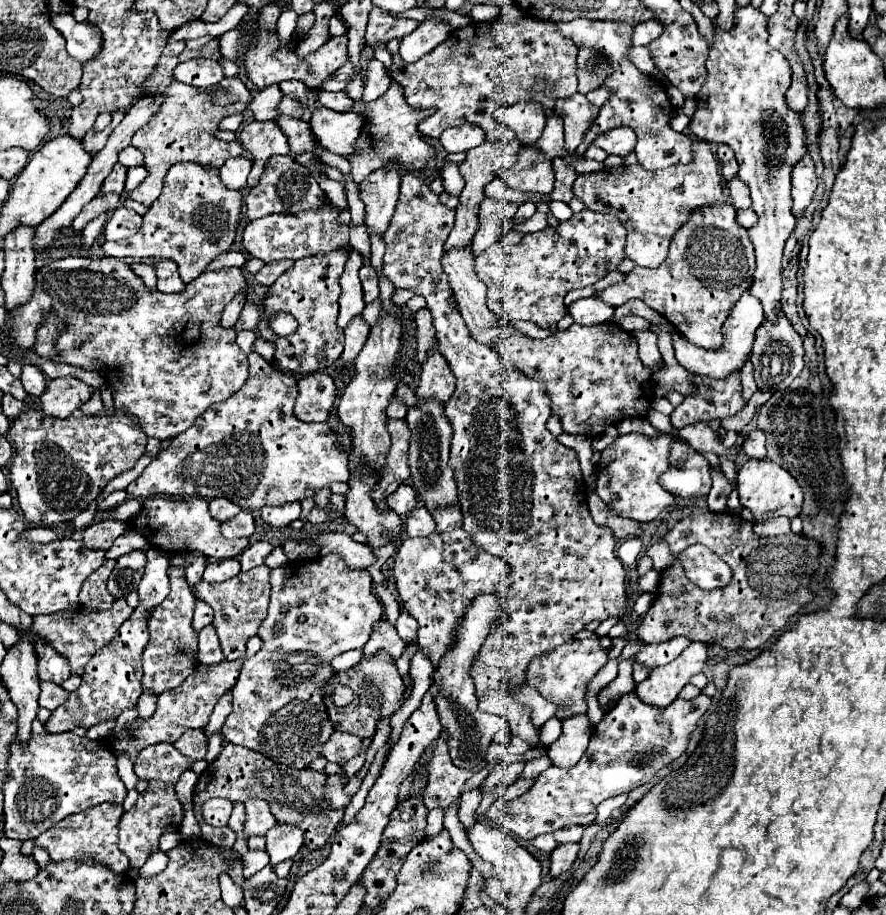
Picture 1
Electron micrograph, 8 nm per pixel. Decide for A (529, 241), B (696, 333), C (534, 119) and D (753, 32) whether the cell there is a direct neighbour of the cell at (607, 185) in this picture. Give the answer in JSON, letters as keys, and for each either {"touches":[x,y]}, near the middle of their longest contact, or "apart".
{"A":{"touches":[618,220]},"B":{"touches":[674,235]},"C":"apart","D":{"touches":[703,140]}}

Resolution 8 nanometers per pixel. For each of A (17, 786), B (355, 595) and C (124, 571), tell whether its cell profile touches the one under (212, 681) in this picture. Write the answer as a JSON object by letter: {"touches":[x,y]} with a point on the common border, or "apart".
{"A":{"touches":[111,752]},"B":{"touches":[238,675]},"C":"apart"}

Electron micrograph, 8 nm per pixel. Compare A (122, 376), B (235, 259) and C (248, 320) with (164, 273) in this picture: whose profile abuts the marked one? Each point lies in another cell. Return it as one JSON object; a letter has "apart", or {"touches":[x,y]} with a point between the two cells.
{"A":{"touches":[171,292]},"B":"apart","C":"apart"}

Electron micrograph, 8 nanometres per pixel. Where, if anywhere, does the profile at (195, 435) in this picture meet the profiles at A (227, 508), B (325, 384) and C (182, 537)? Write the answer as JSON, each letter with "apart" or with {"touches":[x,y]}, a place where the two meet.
{"A":{"touches":[228,500]},"B":{"touches":[294,405]},"C":{"touches":[178,498]}}

